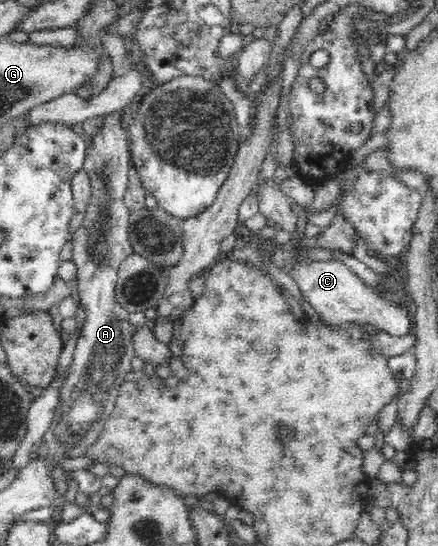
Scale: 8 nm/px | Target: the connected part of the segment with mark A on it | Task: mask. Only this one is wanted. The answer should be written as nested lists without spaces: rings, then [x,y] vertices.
[[[119,112],[103,115],[101,128],[88,141],[87,152],[83,161],[84,171],[92,182],[92,197],[90,205],[86,207],[85,219],[80,229],[73,235],[73,257],[72,262],[76,264],[77,273],[75,280],[78,284],[78,297],[81,307],[86,310],[86,319],[82,325],[82,331],[76,347],[72,362],[69,364],[65,382],[59,393],[59,404],[55,411],[52,423],[47,433],[41,437],[41,452],[50,456],[58,465],[66,458],[83,457],[87,455],[88,447],[92,447],[100,433],[103,425],[108,421],[115,408],[116,398],[120,393],[120,386],[131,371],[132,359],[135,351],[132,345],[132,335],[135,331],[129,323],[128,311],[125,311],[118,303],[115,289],[118,279],[119,267],[130,255],[134,254],[132,242],[130,242],[130,213],[131,210],[124,204],[124,195],[128,190],[129,174],[131,169],[131,153],[129,136],[122,126],[122,117]]]

